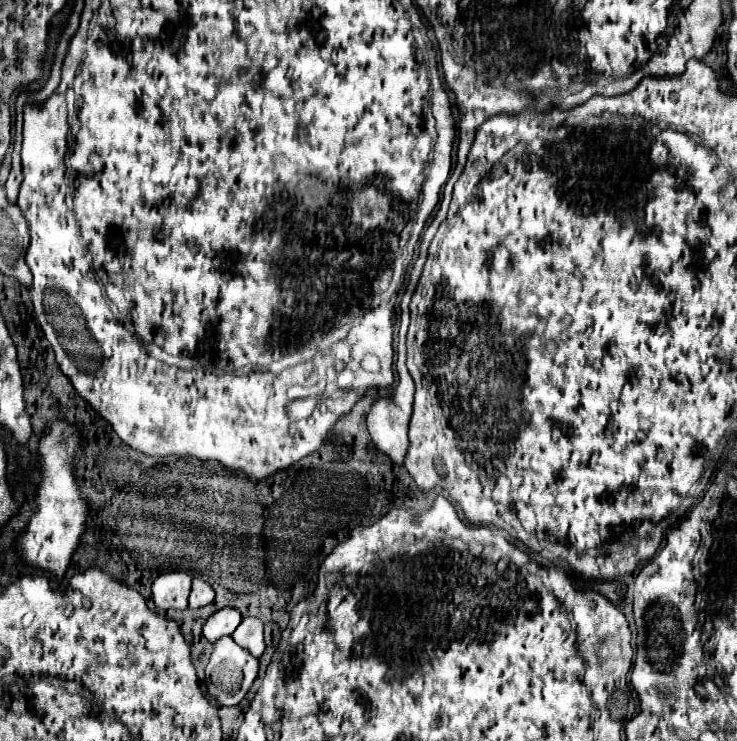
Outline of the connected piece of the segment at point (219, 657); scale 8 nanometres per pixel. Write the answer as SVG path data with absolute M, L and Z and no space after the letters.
M230 636L214 642L214 652L206 666L208 694L222 706L236 706L250 690L258 674L258 660L240 648Z

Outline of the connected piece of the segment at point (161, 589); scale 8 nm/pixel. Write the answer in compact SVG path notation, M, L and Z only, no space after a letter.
M164 572L152 582L152 600L158 610L184 610L188 606L192 576L186 572Z

